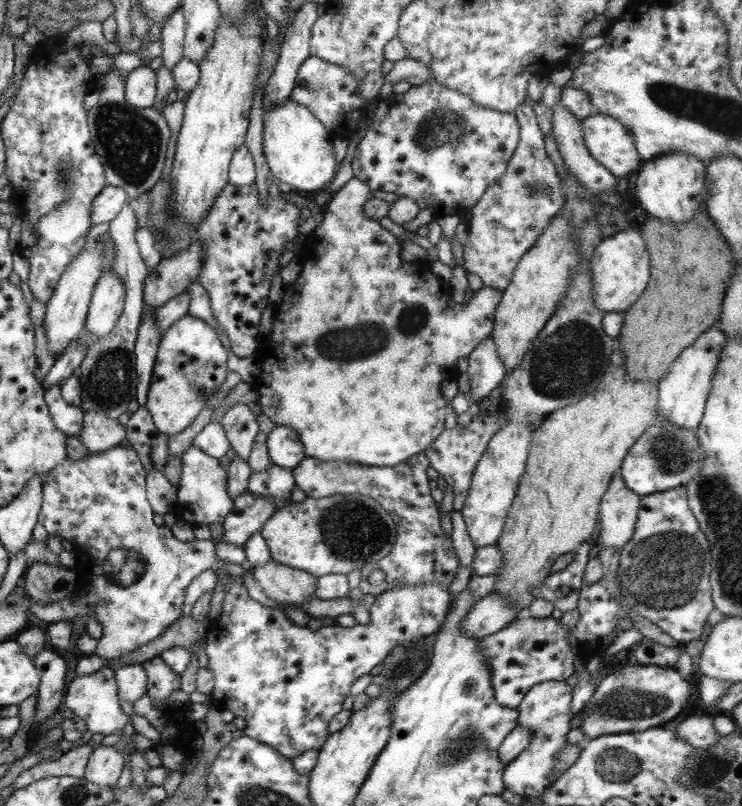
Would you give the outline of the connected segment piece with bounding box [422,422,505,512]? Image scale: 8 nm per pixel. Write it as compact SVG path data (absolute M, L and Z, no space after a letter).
M505 422L501 424L467 424L461 428L459 425L455 425L453 428L443 429L439 436L429 443L429 446L425 446L425 450L422 453L427 458L429 467L437 471L453 491L453 511L461 511L469 491L474 467L479 461L481 454L485 452L485 446L487 446L489 438L501 426L505 426Z

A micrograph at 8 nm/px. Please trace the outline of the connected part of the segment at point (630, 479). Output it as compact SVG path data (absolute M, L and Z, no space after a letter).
M659 417L657 423L649 426L627 450L622 459L619 477L623 485L640 498L657 492L664 492L682 487L700 470L701 456L697 450L697 434L695 430L675 426Z

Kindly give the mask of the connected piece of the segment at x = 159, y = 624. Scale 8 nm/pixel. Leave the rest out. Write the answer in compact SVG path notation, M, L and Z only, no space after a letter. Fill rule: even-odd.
M118 445L98 453L91 453L78 462L65 460L57 463L57 466L49 470L41 481L42 502L38 523L45 528L47 535L73 543L74 556L77 558L75 568L82 571L82 575L72 602L63 598L58 602L42 606L31 601L28 612L47 623L72 620L75 616L87 618L87 623L89 620L98 622L101 624L102 635L97 640L93 654L104 659L125 656L157 638L157 635L161 635L169 625L181 617L185 588L189 586L189 582L201 574L202 570L210 569L216 559L215 544L212 541L194 539L190 542L180 542L172 536L167 527L155 526L151 519L152 509L146 500L147 474L141 467L137 453L129 446ZM115 548L139 552L145 570L143 578L139 578L141 582L135 582L135 586L121 588L103 578L101 564L105 556Z

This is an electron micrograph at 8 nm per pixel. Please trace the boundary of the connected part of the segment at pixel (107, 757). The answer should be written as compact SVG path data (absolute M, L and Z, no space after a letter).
M120 745L98 746L89 754L82 777L97 786L113 788L123 770L122 753Z

